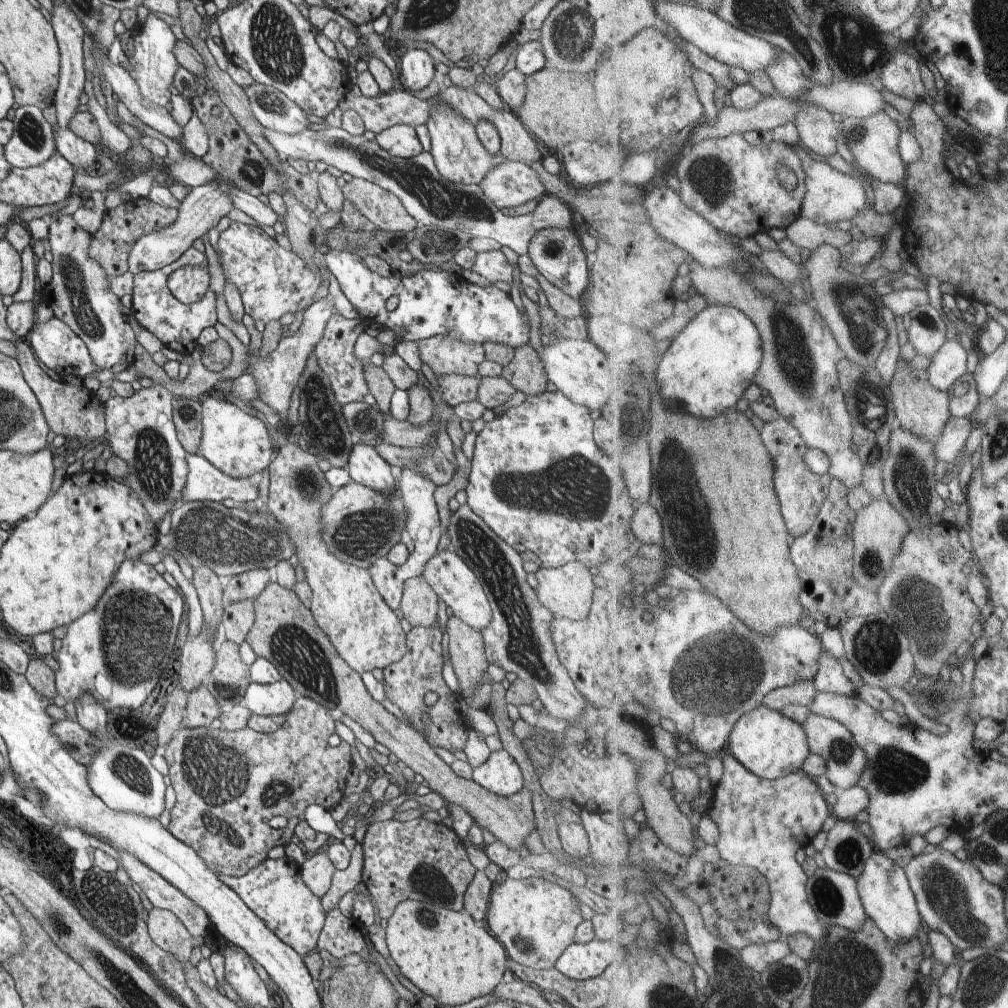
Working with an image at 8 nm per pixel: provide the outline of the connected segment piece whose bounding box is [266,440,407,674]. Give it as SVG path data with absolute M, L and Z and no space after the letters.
M286 440L279 448L278 455L269 464L269 501L266 506L272 516L286 530L290 542L303 549L298 558L305 572L305 581L312 590L309 608L318 628L328 636L340 658L358 674L374 668L384 670L396 664L406 654L407 634L400 626L392 610L374 586L370 572L362 567L338 560L328 546L322 542L322 506L328 504L335 489L328 484L326 474L320 470L320 458Z

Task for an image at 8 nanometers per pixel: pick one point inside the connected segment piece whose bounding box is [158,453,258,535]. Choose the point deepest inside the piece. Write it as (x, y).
(205, 482)

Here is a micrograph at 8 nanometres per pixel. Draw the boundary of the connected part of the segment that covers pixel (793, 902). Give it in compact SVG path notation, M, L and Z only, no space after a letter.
M727 751L722 754L725 772L720 783L714 790L712 804L708 814L720 824L722 836L718 844L722 857L731 866L748 865L760 869L770 879L773 890L772 908L769 920L781 928L786 936L794 934L810 934L816 940L828 936L829 924L825 923L812 904L809 890L810 878L806 868L802 866L799 854L809 843L816 840L816 836L825 830L827 820L834 813L834 808L826 800L824 790L820 788L818 780L805 768L786 776L786 778L767 779L741 762L736 754Z

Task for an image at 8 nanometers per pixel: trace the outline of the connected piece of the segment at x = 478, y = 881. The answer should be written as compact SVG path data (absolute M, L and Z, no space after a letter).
M477 869L472 882L466 889L464 895L464 910L474 918L474 920L483 924L488 912L488 905L490 902L490 895L495 883L490 881L488 876Z

